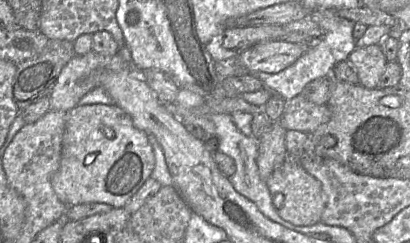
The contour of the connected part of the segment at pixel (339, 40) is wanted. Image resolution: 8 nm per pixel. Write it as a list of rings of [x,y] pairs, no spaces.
[[[341,19],[339,25],[332,31],[326,33],[323,37],[309,45],[307,51],[291,66],[275,73],[251,72],[242,65],[239,70],[245,71],[245,75],[252,75],[260,79],[264,87],[273,94],[281,96],[285,101],[289,101],[302,93],[307,84],[318,78],[330,76],[334,67],[341,61],[348,61],[349,55],[357,48],[356,40],[353,37],[353,28],[355,22],[347,19]]]

